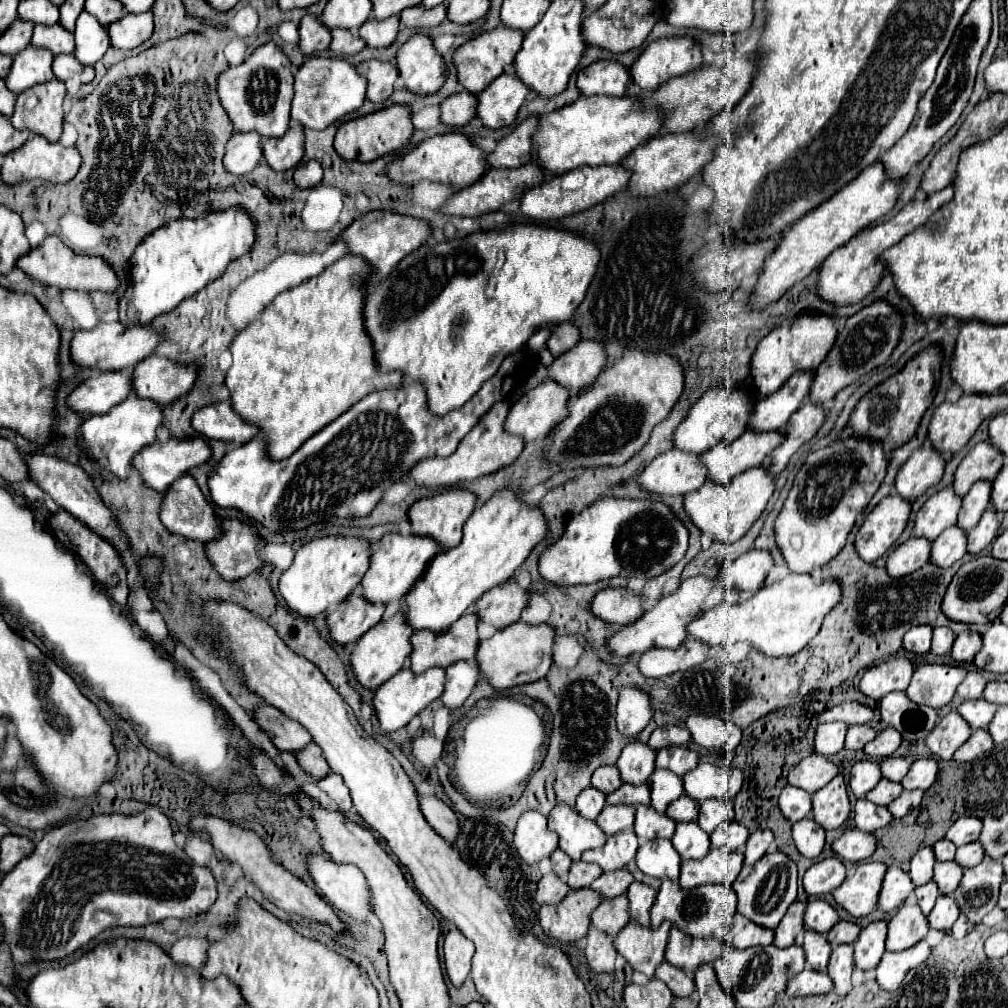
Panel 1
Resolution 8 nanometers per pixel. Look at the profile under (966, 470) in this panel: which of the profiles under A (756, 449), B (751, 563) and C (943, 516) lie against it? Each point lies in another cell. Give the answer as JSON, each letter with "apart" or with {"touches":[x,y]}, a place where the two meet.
{"A":"apart","B":"apart","C":{"touches":[955,492]}}

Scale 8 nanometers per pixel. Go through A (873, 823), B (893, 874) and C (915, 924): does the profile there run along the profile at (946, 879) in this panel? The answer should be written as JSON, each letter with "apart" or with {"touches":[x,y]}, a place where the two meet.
{"A":"apart","B":"apart","C":"apart"}

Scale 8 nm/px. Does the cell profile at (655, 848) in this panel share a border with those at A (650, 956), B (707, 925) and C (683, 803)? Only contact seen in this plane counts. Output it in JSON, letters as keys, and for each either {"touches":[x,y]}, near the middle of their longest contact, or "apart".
{"A":"apart","B":{"touches":[669,879]},"C":"apart"}

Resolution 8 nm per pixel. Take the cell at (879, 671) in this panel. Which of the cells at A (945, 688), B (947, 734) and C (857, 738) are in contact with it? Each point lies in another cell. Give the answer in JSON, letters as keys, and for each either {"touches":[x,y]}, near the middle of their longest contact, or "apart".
{"A":{"touches":[910,679]},"B":"apart","C":"apart"}

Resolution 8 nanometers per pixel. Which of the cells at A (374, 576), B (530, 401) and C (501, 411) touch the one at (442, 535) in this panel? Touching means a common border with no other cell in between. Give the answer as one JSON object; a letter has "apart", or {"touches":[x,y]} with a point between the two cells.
{"A":{"touches":[429,537]},"B":"apart","C":{"touches":[449,487]}}

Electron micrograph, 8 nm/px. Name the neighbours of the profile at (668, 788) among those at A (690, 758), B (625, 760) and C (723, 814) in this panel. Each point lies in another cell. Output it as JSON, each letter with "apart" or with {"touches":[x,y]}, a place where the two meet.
{"A":{"touches":[669,770]},"B":{"touches":[650,774]},"C":"apart"}

